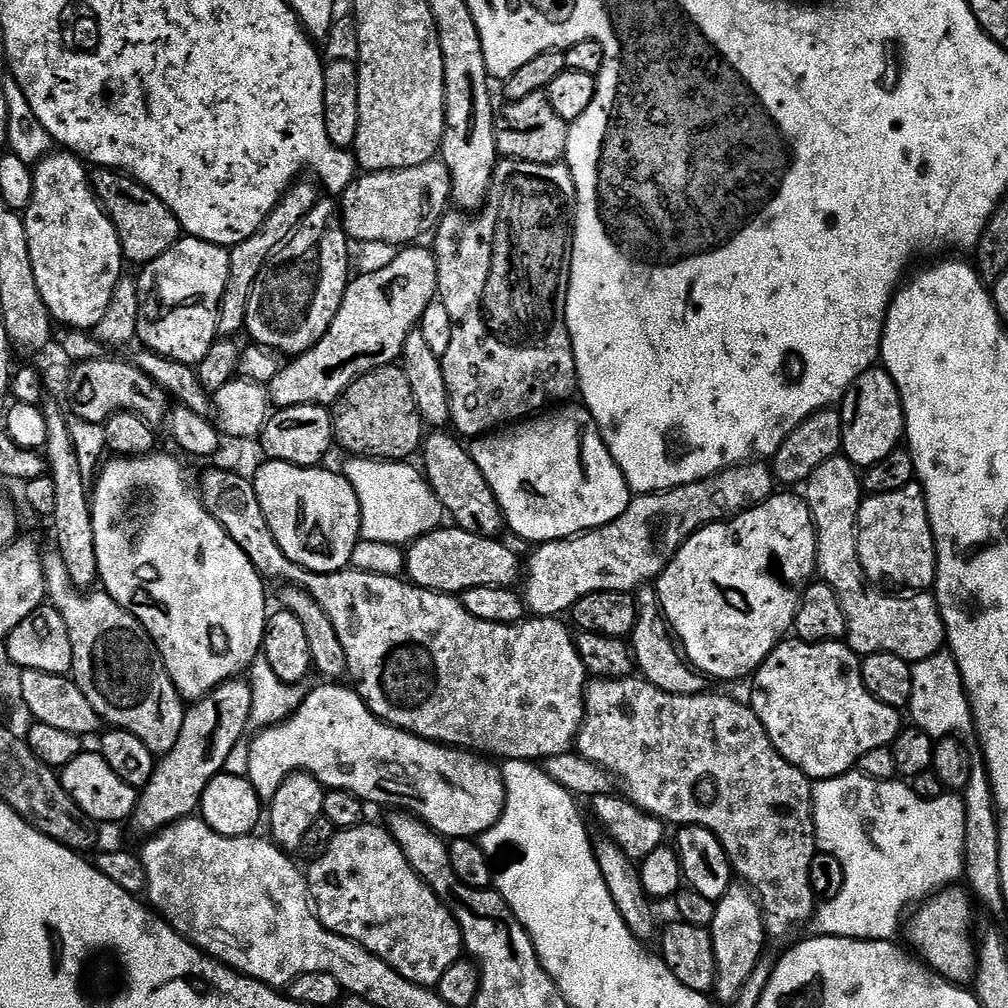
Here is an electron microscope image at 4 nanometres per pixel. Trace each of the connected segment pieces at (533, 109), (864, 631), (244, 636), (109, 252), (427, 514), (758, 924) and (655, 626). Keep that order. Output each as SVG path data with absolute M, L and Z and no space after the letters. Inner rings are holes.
M544 92L530 94L530 98L513 100L503 105L496 117L496 150L509 160L525 160L535 164L559 164L568 150L569 121L554 114Z
M843 454L822 462L822 466L818 466L818 470L814 470L814 474L810 474L810 478L803 485L802 496L808 502L808 509L812 512L812 521L816 527L816 572L823 583L829 584L836 591L842 602L842 610L848 623L846 633L848 647L861 657L875 652L889 652L898 654L898 658L909 662L925 660L941 651L946 644L946 633L935 595L912 594L909 595L912 596L909 600L899 600L896 597L899 595L896 594L879 596L876 592L868 592L870 584L865 577L864 567L860 565L856 537L856 523L862 499L862 476L856 465L850 463Z
M156 455L116 456L108 465L104 464L95 477L90 499L94 522L94 550L98 554L98 570L100 571L99 583L103 591L112 596L114 602L118 602L118 606L125 608L147 630L149 638L155 642L162 662L181 697L185 701L195 702L210 695L214 689L225 684L227 680L237 679L241 674L249 671L264 647L264 628L268 624L270 607L268 608L268 600L264 597L265 581L250 562L250 558L246 558L238 542L234 542L234 538L230 538L230 534L226 534L224 527L208 512L208 507L200 499L197 489L193 485L192 488L188 485L188 480L184 477L183 466L172 456Z
M67 150L53 151L35 165L32 177L34 194L30 206L22 213L22 219L28 246L26 259L34 266L38 294L42 294L48 315L57 325L65 324L63 327L68 330L94 330L110 306L116 283L125 275L126 261L116 228L92 190L90 172L81 157Z
M348 458L342 467L342 474L354 486L354 494L358 494L360 503L360 534L370 542L390 543L408 546L413 541L441 527L442 509L428 485L427 479L419 467L412 462L394 460L374 460L371 458Z
M747 886L728 888L724 897L715 901L715 906L713 922L710 927L713 954L717 962L714 996L717 1001L720 999L727 1006L732 1006L765 955L763 954L764 940L766 941L764 909L760 907L760 901L752 889Z
M645 586L635 593L635 597L636 625L630 637L635 671L648 683L666 694L678 694L679 696L701 695L705 691L706 677L703 672L696 671L688 663L683 651L674 643L673 637L662 619L660 596L655 587Z

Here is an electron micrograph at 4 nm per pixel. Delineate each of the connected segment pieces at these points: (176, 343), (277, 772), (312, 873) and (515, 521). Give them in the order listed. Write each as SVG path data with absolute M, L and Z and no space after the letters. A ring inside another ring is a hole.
M185 235L177 240L174 246L170 246L170 250L166 250L166 254L143 265L143 272L158 274L162 270L162 288L166 288L168 292L172 290L172 294L170 294L172 298L168 298L168 300L178 300L178 310L170 310L168 320L162 320L162 322L154 324L150 330L146 330L146 342L150 342L150 346L154 344L154 353L157 356L164 356L167 360L177 360L189 366L199 365L200 360L206 358L206 354L218 339L220 300L224 296L226 282L230 274L228 253L227 247Z
M340 682L321 685L305 695L300 707L284 723L257 731L256 737L250 740L246 779L254 786L261 801L270 802L280 783L292 773L307 772L325 789L349 792L363 800L365 805L381 804L384 810L411 812L449 841L479 838L498 822L506 803L506 790L501 769L497 765L495 768L491 759L471 750L423 740L412 732L385 724L366 707L355 687L343 688L345 685Z
M365 822L353 828L341 828L337 831L336 837L330 842L327 850L321 856L315 857L311 863L312 869L307 869L306 872L308 891L314 905L315 914L322 922L322 926L329 928L334 934L344 936L347 940L358 942L363 948L370 950L378 958L382 958L382 962L389 964L398 974L402 974L402 978L406 978L415 984L436 986L439 985L440 980L446 974L446 970L450 970L450 966L454 966L457 960L461 959L462 937L460 928L456 925L456 919L452 917L451 910L433 894L428 883L412 869L410 862L406 858L406 854L400 849L398 842L394 842L394 838L388 832L387 827L380 825L379 828L376 824Z
M568 406L513 423L470 444L474 462L504 512L505 525L536 546L606 526L628 509L628 483L604 444L596 419L583 406L564 407Z

